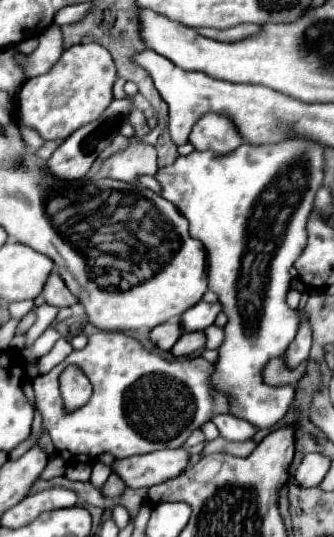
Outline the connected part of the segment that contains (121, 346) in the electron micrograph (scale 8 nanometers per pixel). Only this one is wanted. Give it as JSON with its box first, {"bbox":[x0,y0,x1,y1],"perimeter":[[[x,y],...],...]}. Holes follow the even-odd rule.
{"bbox":[33,332,229,464],"perimeter":[[[97,332],[89,336],[89,344],[83,350],[71,352],[51,372],[37,376],[33,380],[33,390],[43,430],[51,436],[57,456],[65,462],[93,464],[105,452],[119,460],[163,448],[181,448],[189,434],[211,420],[211,416],[229,412],[229,396],[209,386],[213,372],[215,366],[203,356],[165,360],[159,354],[149,352],[133,336],[123,332]],[[71,362],[75,362],[91,380],[93,394],[85,406],[67,412],[60,393],[59,376]]]}

